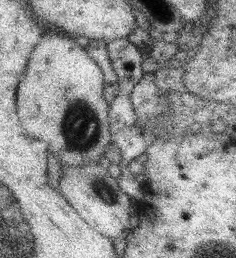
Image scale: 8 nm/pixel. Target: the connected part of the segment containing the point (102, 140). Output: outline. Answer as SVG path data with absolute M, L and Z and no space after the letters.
M48 29L34 47L25 76L17 87L18 115L24 131L48 143L64 165L83 166L99 162L106 146L112 143L109 104L102 94L105 77L101 67L74 37Z

